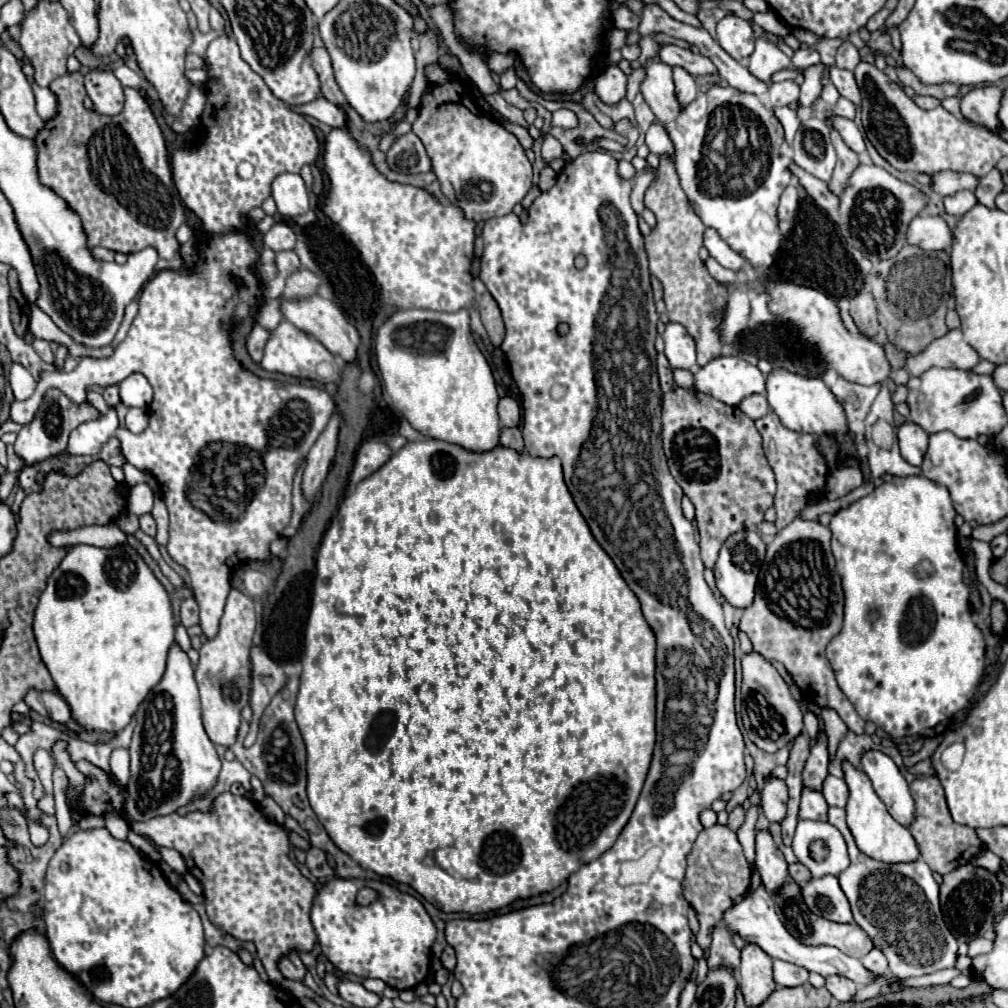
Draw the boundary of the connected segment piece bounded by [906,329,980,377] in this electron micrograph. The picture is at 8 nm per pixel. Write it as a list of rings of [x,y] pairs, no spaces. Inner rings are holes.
[[[950,329],[944,337],[930,343],[930,347],[916,355],[908,357],[906,369],[910,375],[922,375],[932,367],[956,367],[956,369],[974,369],[980,361],[974,347],[970,347],[960,329]]]

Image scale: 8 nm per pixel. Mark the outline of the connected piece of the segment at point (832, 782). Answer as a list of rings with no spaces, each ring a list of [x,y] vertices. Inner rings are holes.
[[[828,775],[822,783],[822,795],[826,797],[828,805],[844,807],[846,801],[848,801],[848,785],[844,783],[844,779]]]

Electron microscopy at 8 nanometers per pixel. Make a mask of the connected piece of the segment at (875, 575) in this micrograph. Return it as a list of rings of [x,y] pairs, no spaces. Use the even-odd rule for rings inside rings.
[[[912,475],[884,481],[870,495],[840,509],[830,521],[832,553],[842,577],[846,605],[842,631],[828,643],[826,653],[838,685],[856,713],[876,723],[894,740],[908,735],[942,735],[970,703],[984,673],[986,643],[970,615],[970,585],[964,583],[964,561],[958,553],[954,517],[948,489],[924,475]],[[920,557],[930,559],[936,571],[926,581],[912,575]]]

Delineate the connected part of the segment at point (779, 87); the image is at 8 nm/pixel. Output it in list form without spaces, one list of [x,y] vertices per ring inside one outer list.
[[[780,81],[772,83],[768,89],[768,105],[770,107],[780,107],[780,105],[790,105],[798,99],[800,85],[796,81]]]

